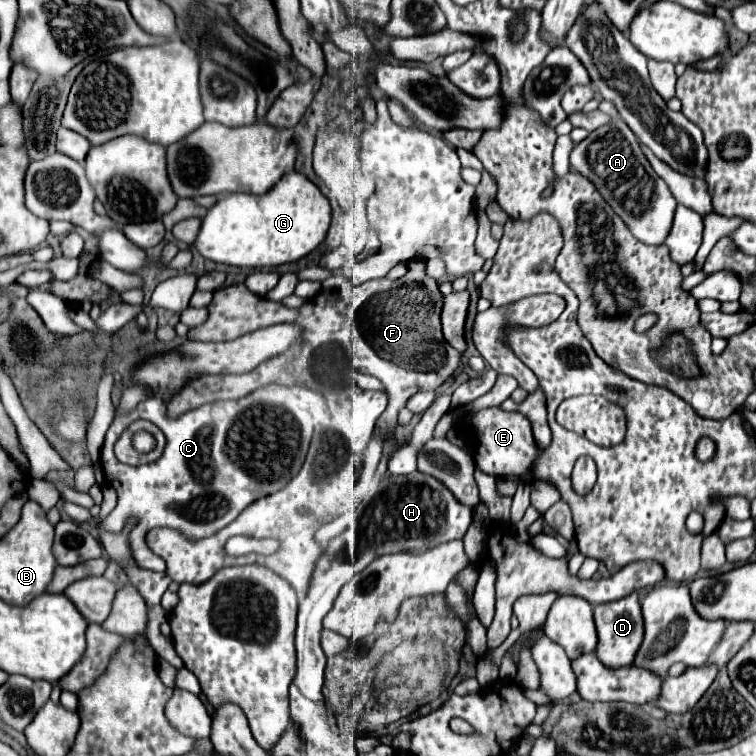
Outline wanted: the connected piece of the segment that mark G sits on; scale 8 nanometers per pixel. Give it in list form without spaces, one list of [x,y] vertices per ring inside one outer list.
[[[299,172],[287,174],[271,194],[263,194],[263,198],[255,198],[253,194],[225,194],[221,196],[213,208],[207,210],[201,230],[193,242],[193,246],[199,250],[203,258],[209,258],[219,264],[229,264],[229,266],[241,266],[241,268],[275,268],[281,264],[295,262],[303,256],[307,256],[311,250],[315,250],[327,234],[331,222],[331,206],[327,198],[321,194],[321,190],[307,180]]]

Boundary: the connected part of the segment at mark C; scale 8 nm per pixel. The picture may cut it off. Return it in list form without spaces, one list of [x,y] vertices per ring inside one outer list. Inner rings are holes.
[[[267,386],[245,398],[239,398],[233,402],[219,400],[213,404],[205,404],[205,406],[189,410],[177,418],[171,418],[167,414],[167,406],[159,398],[143,400],[131,412],[117,414],[105,434],[103,448],[101,448],[101,468],[105,474],[107,486],[111,486],[117,492],[117,506],[101,522],[101,530],[121,532],[125,526],[125,518],[137,516],[139,524],[129,532],[129,546],[131,546],[133,560],[137,562],[137,566],[141,566],[145,570],[165,572],[165,561],[159,556],[155,556],[147,548],[145,534],[151,528],[167,526],[167,528],[187,532],[191,538],[205,538],[205,536],[215,534],[229,522],[233,522],[241,514],[241,510],[245,510],[257,498],[269,496],[269,494],[285,488],[299,474],[299,470],[305,462],[307,450],[309,450],[309,442],[313,436],[313,418],[311,418],[309,406],[311,406],[313,396],[315,394],[305,386],[291,386],[291,388]],[[139,418],[151,420],[153,424],[157,424],[167,438],[167,446],[165,446],[163,456],[153,464],[127,466],[115,458],[115,440],[118,440],[123,430],[133,420],[139,420]]]

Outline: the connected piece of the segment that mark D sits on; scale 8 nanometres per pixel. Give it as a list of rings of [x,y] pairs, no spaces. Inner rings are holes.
[[[633,592],[621,600],[615,600],[611,604],[599,604],[595,606],[595,626],[599,634],[599,644],[597,644],[597,658],[605,666],[631,666],[635,660],[635,654],[643,642],[645,626],[643,626],[643,614],[641,614],[641,604],[639,604],[639,594]]]

